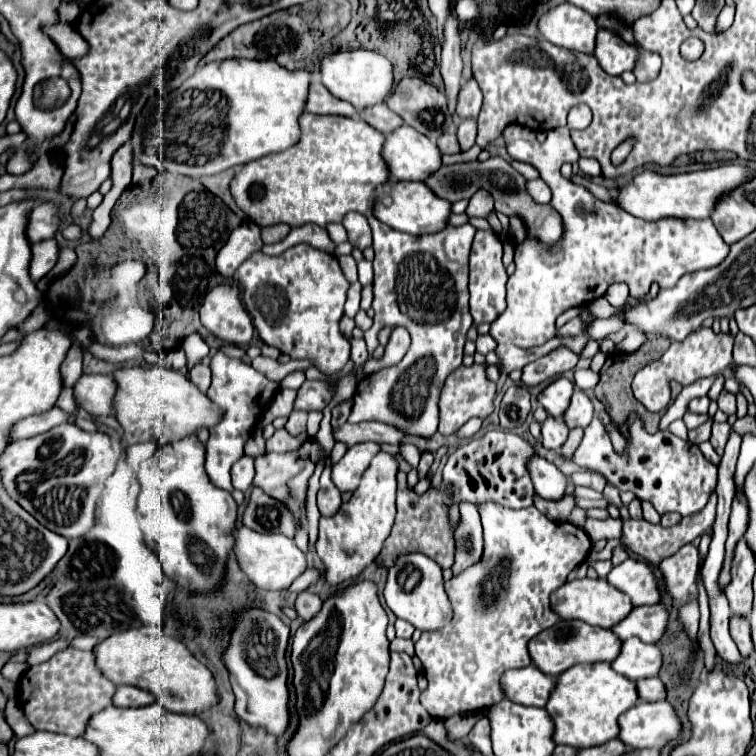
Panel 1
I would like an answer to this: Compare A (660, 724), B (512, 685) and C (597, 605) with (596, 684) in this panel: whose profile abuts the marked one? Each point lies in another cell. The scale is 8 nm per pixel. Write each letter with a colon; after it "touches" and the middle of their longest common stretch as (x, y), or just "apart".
A: touches (622, 714)
B: touches (551, 693)
C: apart

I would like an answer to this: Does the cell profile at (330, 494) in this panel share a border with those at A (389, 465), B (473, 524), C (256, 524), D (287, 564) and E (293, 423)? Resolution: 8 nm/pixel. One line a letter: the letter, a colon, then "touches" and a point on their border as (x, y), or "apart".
A: touches (332, 514)
B: apart
C: apart
D: apart
E: apart

